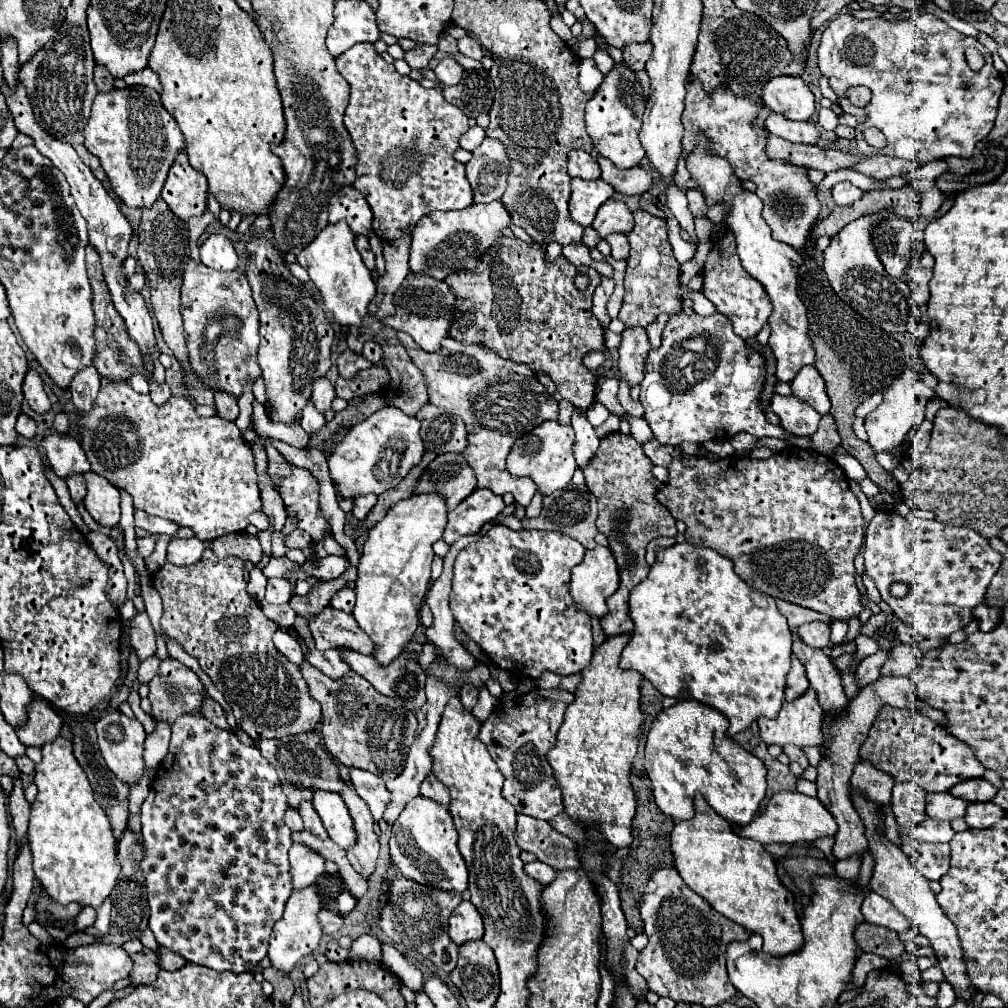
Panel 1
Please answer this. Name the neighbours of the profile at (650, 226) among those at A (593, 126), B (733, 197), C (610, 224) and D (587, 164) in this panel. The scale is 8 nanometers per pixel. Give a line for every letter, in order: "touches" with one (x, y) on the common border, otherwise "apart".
A: apart
B: apart
C: touches (633, 223)
D: apart

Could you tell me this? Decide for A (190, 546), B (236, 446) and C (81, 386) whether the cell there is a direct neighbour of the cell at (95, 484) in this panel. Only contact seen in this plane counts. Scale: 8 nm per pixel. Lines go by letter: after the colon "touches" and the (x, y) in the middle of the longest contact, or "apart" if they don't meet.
A: apart
B: touches (104, 478)
C: apart

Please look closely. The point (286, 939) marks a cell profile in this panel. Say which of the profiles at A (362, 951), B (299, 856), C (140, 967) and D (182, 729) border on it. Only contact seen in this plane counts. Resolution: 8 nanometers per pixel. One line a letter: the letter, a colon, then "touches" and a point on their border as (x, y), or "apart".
A: apart
B: touches (303, 888)
C: apart
D: touches (276, 922)

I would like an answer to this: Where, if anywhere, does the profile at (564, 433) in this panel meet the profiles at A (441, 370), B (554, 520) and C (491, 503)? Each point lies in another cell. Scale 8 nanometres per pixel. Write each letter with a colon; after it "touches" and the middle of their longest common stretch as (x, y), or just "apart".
A: touches (510, 453)
B: touches (558, 489)
C: apart

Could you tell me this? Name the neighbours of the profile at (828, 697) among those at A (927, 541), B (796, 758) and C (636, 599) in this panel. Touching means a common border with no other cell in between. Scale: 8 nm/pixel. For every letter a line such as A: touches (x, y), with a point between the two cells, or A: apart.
A: apart
B: apart
C: touches (791, 642)

